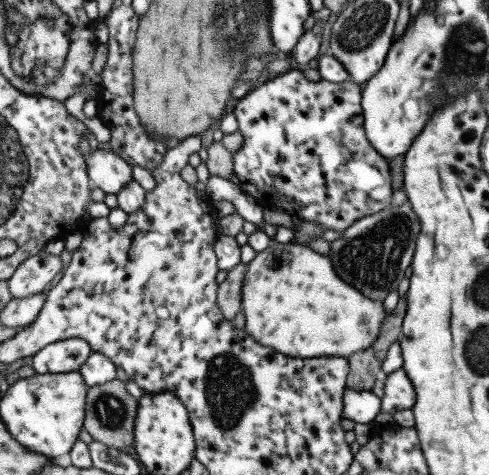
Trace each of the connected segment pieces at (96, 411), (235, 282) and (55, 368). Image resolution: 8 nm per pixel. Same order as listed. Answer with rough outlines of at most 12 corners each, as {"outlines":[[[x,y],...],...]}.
{"outlines":[[[117,378],[88,388],[83,430],[112,448],[134,442],[138,400]],[[246,264],[229,270],[217,303],[226,320],[242,311]],[[64,339],[32,356],[36,374],[78,371],[93,350]]]}

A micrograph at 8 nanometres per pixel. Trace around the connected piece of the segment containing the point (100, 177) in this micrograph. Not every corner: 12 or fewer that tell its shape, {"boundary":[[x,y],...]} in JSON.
{"boundary":[[109,147],[84,157],[92,185],[117,195],[133,166]]}

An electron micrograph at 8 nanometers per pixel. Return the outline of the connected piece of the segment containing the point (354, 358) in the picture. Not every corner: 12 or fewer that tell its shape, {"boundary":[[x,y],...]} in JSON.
{"boundary":[[371,347],[348,361],[347,388],[373,391],[382,362]]}

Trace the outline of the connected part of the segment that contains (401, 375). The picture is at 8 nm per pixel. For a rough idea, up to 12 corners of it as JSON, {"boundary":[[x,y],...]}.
{"boundary":[[406,372],[383,376],[382,411],[412,408],[416,391]]}

